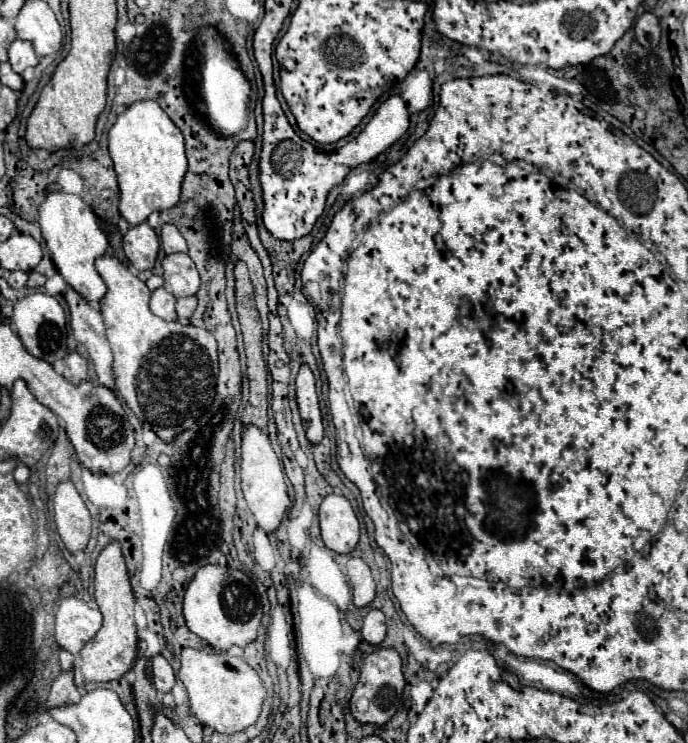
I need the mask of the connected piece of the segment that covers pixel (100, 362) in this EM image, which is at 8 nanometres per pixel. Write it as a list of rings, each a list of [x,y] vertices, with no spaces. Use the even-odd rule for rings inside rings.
[[[67,288],[65,300],[71,314],[71,330],[75,340],[85,344],[97,372],[97,382],[115,392],[115,374],[113,374],[113,354],[105,336],[103,316],[97,306],[87,304],[77,292]]]

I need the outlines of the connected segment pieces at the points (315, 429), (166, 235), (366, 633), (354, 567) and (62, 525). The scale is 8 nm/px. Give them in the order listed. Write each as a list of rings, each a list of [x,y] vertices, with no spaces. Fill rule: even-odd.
[[[303,364],[297,374],[297,404],[301,410],[307,438],[311,442],[319,442],[323,438],[321,410],[319,410],[319,400],[315,392],[315,376],[307,364]]]
[[[163,224],[163,228],[161,228],[161,246],[163,246],[165,254],[187,252],[187,242],[173,224]]]
[[[371,608],[369,614],[367,614],[365,620],[363,620],[361,634],[363,634],[363,638],[365,638],[367,642],[371,642],[371,644],[375,644],[375,646],[377,646],[379,642],[383,642],[383,638],[385,638],[385,614],[383,614],[381,610]]]
[[[349,558],[345,572],[347,572],[347,578],[353,588],[355,606],[363,608],[363,606],[371,604],[375,598],[375,582],[373,582],[369,566],[361,558]]]
[[[71,480],[57,484],[53,516],[67,550],[73,554],[85,550],[91,534],[91,516]]]

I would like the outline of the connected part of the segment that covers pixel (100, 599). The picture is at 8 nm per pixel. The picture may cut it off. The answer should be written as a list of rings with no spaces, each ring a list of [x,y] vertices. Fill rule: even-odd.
[[[111,542],[97,558],[95,564],[95,600],[103,614],[103,626],[93,640],[85,644],[79,652],[81,656],[81,672],[85,682],[109,682],[121,678],[131,670],[137,654],[137,626],[133,618],[135,596],[129,584],[125,560],[121,554],[119,542]]]

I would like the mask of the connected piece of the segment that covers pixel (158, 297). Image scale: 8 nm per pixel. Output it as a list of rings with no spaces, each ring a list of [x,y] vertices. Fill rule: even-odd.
[[[157,288],[151,294],[151,310],[157,316],[161,316],[163,320],[177,320],[177,316],[175,316],[175,298],[165,288]]]

